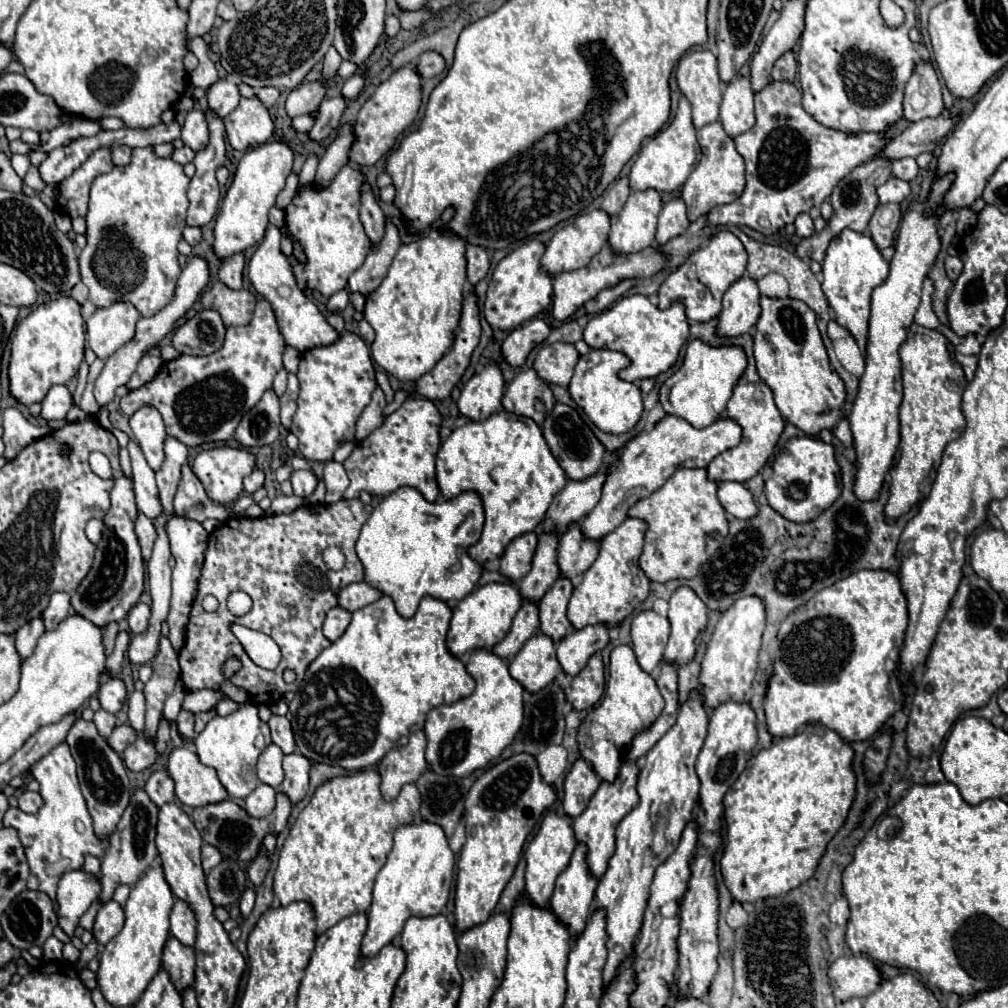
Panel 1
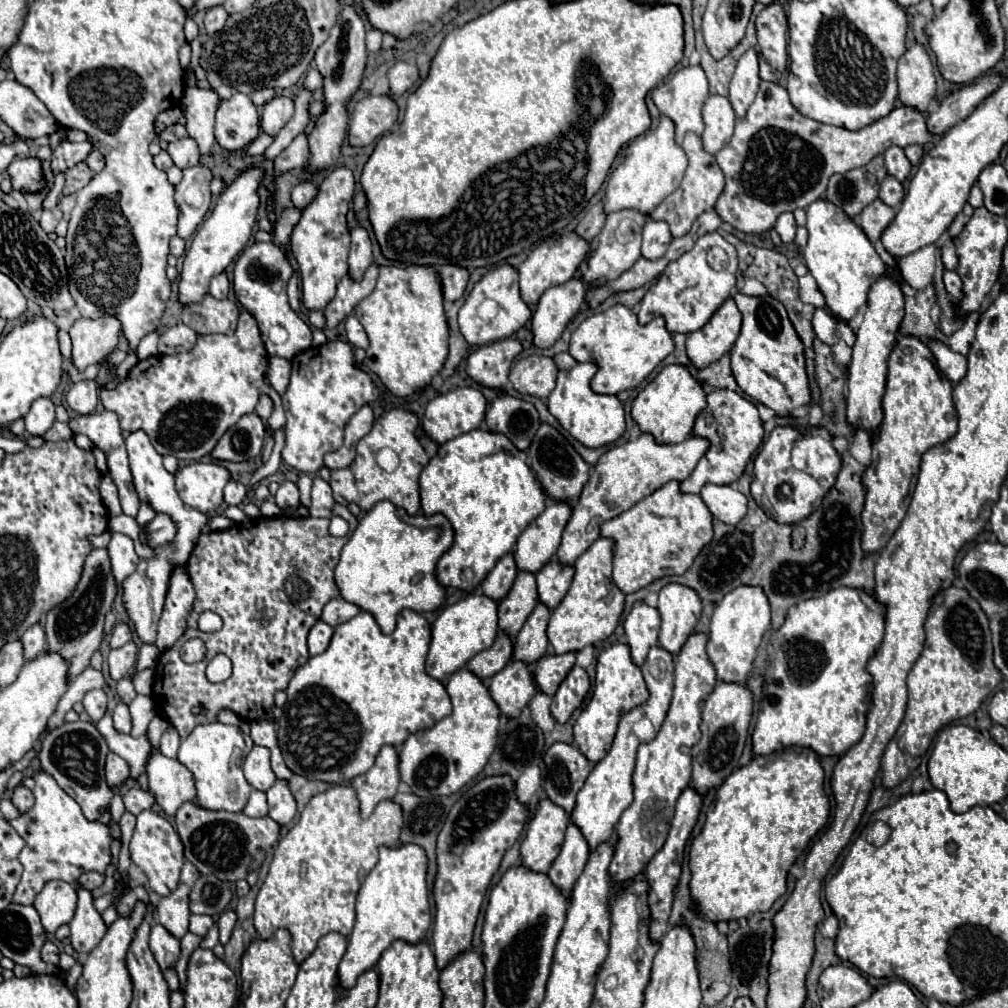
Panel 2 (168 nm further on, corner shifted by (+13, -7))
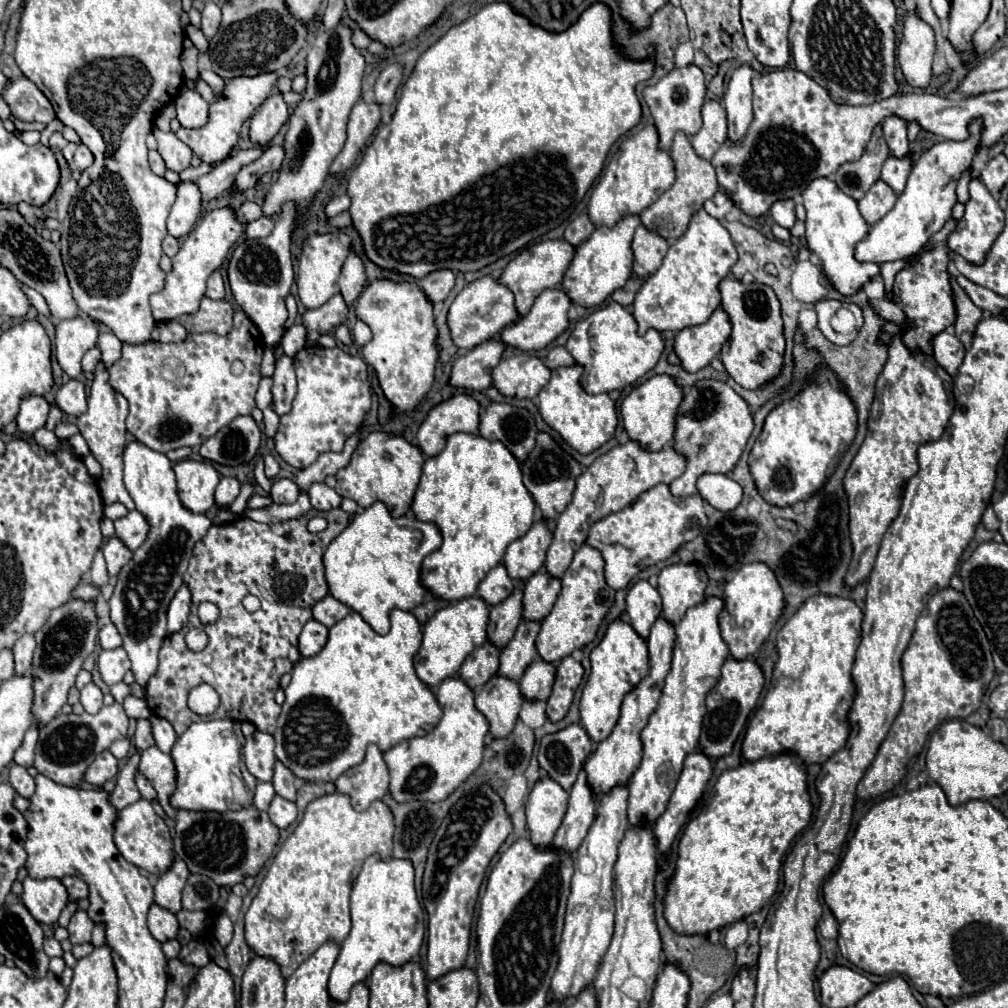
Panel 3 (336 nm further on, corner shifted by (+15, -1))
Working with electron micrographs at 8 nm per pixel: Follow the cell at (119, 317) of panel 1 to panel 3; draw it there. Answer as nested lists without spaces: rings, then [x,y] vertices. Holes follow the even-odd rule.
[[[76,316],[56,324],[56,360],[70,378],[82,374],[80,360],[86,350],[96,346],[96,338],[98,328],[88,316]]]

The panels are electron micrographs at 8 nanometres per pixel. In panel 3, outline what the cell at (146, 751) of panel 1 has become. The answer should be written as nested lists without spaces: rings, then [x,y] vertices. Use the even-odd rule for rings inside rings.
[[[106,750],[96,756],[96,760],[86,768],[84,780],[92,786],[102,786],[106,780],[118,774],[118,760]]]

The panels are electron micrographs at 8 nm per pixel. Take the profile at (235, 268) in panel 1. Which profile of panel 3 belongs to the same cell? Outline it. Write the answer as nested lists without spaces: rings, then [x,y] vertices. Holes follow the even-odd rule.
[[[218,270],[208,278],[206,296],[212,298],[212,300],[222,300],[224,298],[224,280],[222,280],[222,276],[220,276]]]

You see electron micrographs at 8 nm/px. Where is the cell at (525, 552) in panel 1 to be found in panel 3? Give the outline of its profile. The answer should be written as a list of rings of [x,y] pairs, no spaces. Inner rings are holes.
[[[498,564],[496,568],[492,568],[488,572],[488,576],[480,582],[478,586],[478,596],[488,604],[488,606],[496,606],[502,600],[506,600],[510,594],[514,592],[514,582],[510,580],[510,576],[506,574],[506,568],[502,564]]]

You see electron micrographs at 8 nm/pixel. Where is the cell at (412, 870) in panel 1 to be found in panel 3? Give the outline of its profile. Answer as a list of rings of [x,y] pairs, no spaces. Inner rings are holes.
[[[370,856],[352,886],[350,894],[352,930],[340,946],[340,954],[330,972],[328,994],[336,1002],[346,1002],[354,984],[364,982],[378,962],[404,966],[414,960],[424,940],[424,912],[414,890],[414,868],[408,860],[380,860]]]

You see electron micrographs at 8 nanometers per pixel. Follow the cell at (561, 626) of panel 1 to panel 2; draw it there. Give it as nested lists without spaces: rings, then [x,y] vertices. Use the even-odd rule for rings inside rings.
[[[542,602],[536,604],[528,620],[524,622],[522,630],[514,638],[514,660],[522,660],[528,664],[534,664],[548,652],[548,618],[550,618],[550,608]]]

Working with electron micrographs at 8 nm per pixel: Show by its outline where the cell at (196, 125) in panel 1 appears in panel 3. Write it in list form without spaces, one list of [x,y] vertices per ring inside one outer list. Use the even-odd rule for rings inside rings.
[[[156,130],[154,136],[158,140],[158,152],[164,158],[164,164],[166,164],[168,170],[182,172],[184,168],[190,166],[192,150],[184,142],[180,142],[172,132]]]

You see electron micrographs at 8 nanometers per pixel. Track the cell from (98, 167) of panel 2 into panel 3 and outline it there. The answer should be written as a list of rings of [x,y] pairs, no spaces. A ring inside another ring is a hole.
[[[78,144],[76,152],[74,152],[74,166],[76,166],[78,170],[86,170],[86,168],[92,164],[92,160],[94,160],[92,152],[90,152],[84,144]]]

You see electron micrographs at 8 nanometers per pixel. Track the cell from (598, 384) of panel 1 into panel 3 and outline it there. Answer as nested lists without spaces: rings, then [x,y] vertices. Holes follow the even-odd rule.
[[[578,364],[570,368],[554,368],[550,382],[538,394],[540,400],[538,412],[544,418],[544,422],[552,430],[556,430],[568,446],[572,446],[580,454],[590,454],[614,436],[618,418],[616,418],[616,406],[610,400],[610,396],[586,394],[578,382],[580,376],[582,376],[582,368]]]

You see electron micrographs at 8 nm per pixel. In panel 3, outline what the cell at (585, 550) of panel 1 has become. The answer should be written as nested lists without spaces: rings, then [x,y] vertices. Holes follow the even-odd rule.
[[[538,570],[532,578],[524,582],[524,592],[522,592],[524,620],[542,622],[550,614],[558,594],[560,594],[560,580],[548,576],[546,570]]]

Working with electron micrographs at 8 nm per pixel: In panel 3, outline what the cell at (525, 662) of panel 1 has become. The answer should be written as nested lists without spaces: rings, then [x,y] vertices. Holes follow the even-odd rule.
[[[492,676],[474,698],[476,708],[486,716],[494,738],[506,738],[512,732],[522,702],[524,698],[518,684],[500,676]]]

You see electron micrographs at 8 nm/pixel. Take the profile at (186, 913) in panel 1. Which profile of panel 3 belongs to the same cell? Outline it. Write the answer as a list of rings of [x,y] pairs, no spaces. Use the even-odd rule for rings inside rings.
[[[176,858],[172,862],[172,866],[158,876],[156,884],[154,884],[154,894],[156,894],[156,904],[160,904],[162,908],[168,908],[170,912],[178,912],[182,908],[182,888],[188,880],[190,872],[184,864],[184,860]]]

